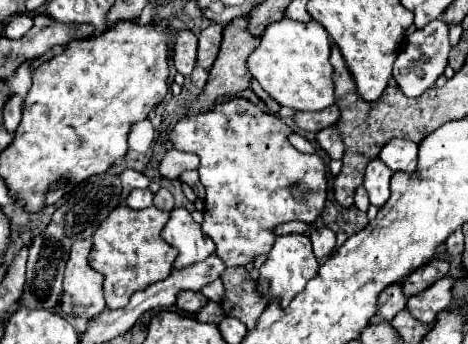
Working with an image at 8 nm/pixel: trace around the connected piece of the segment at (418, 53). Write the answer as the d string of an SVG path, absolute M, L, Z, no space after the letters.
M433 20L427 26L409 34L407 40L405 40L405 46L399 50L397 60L393 64L393 80L397 82L401 92L409 98L417 98L427 88L431 88L447 66L449 50L451 50L451 46L449 46L449 26L443 20Z

